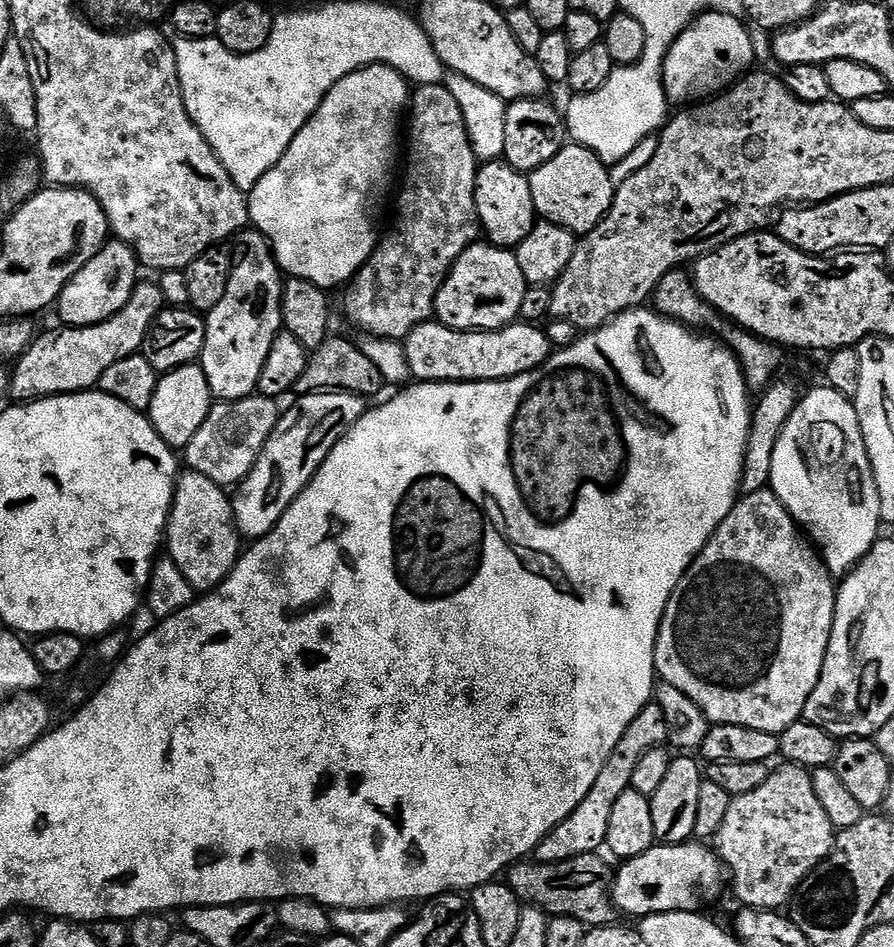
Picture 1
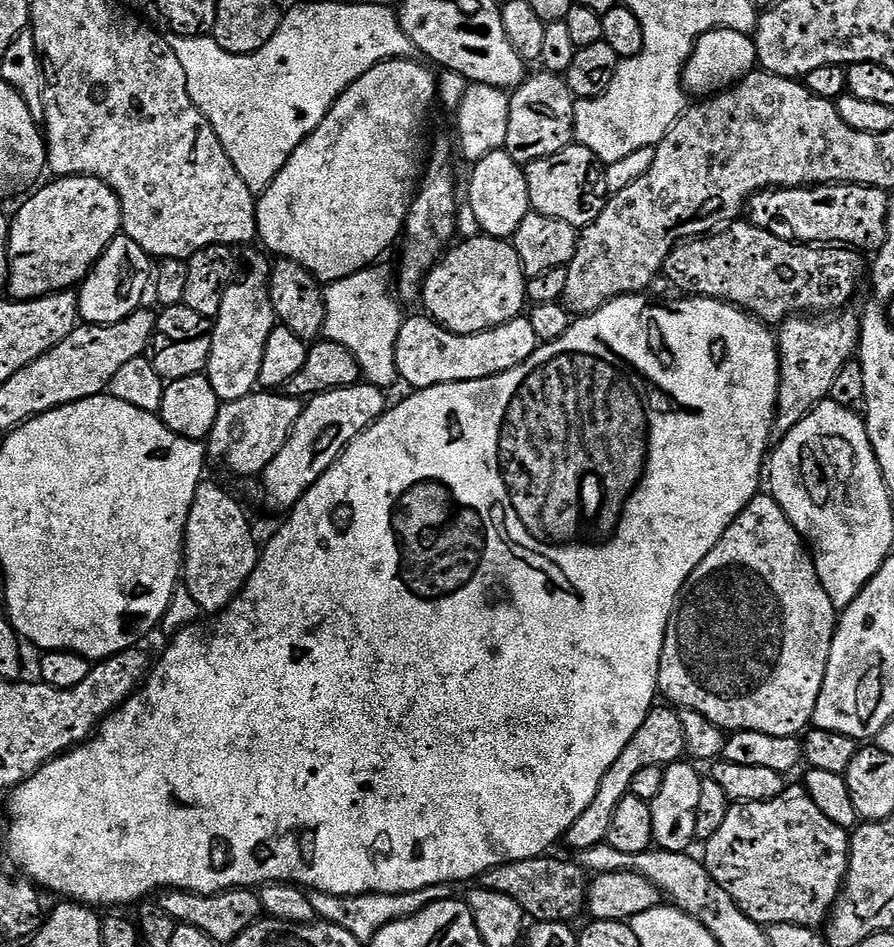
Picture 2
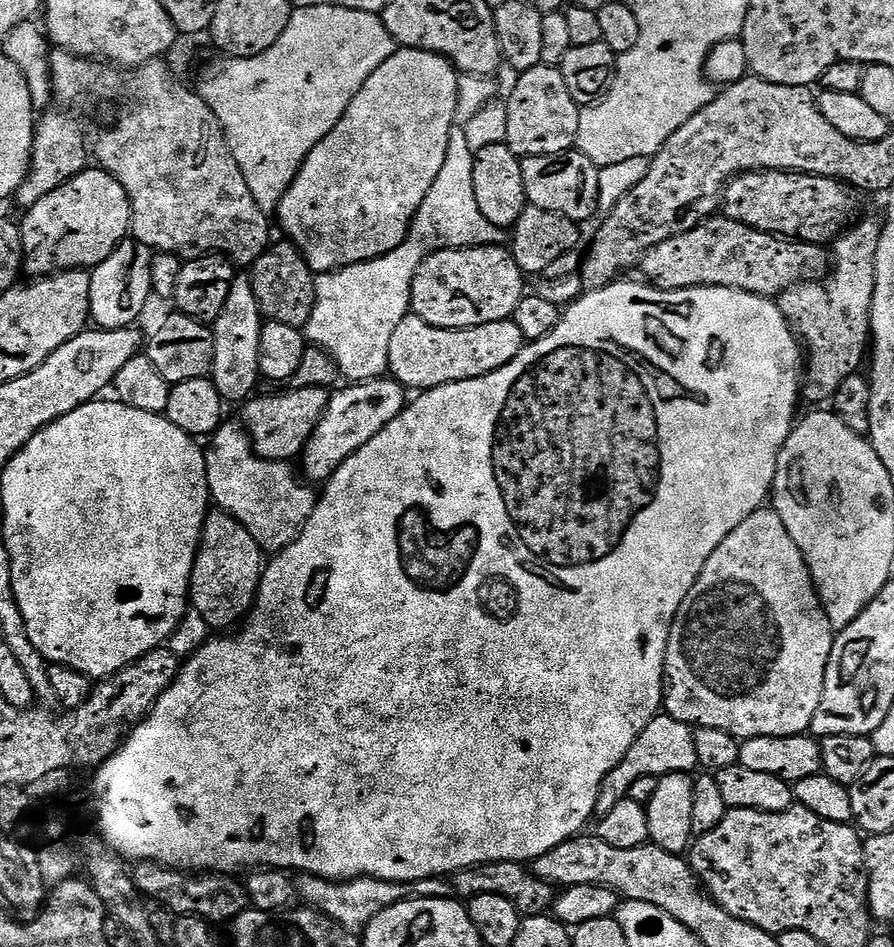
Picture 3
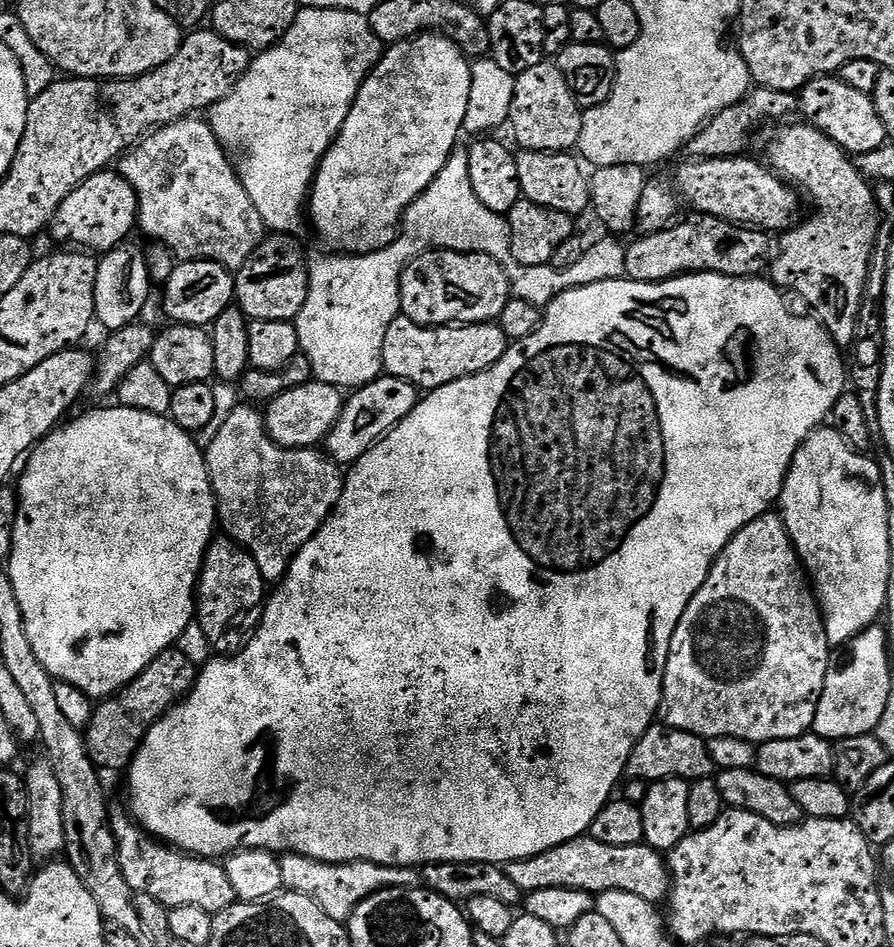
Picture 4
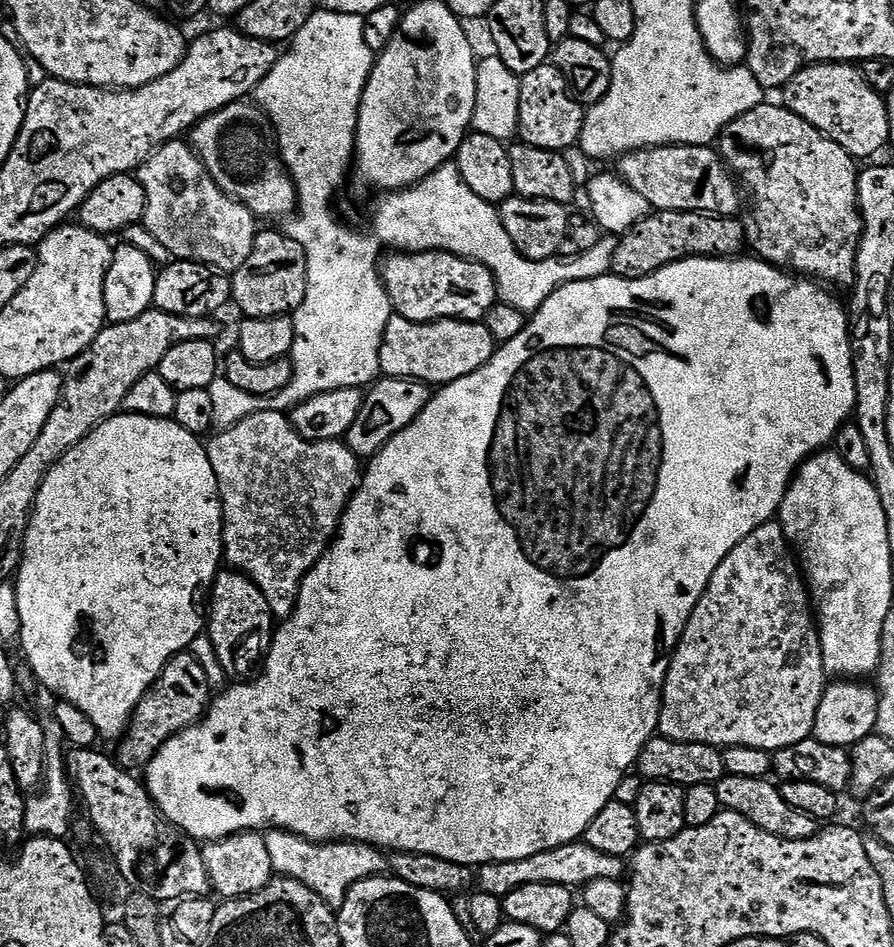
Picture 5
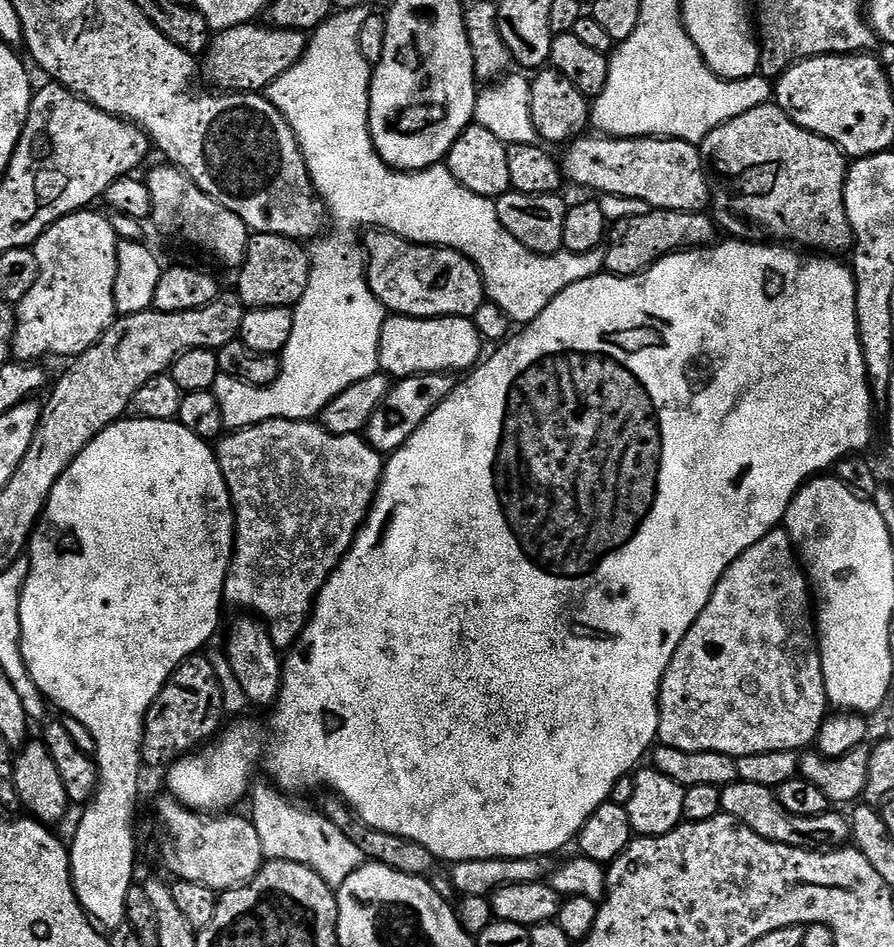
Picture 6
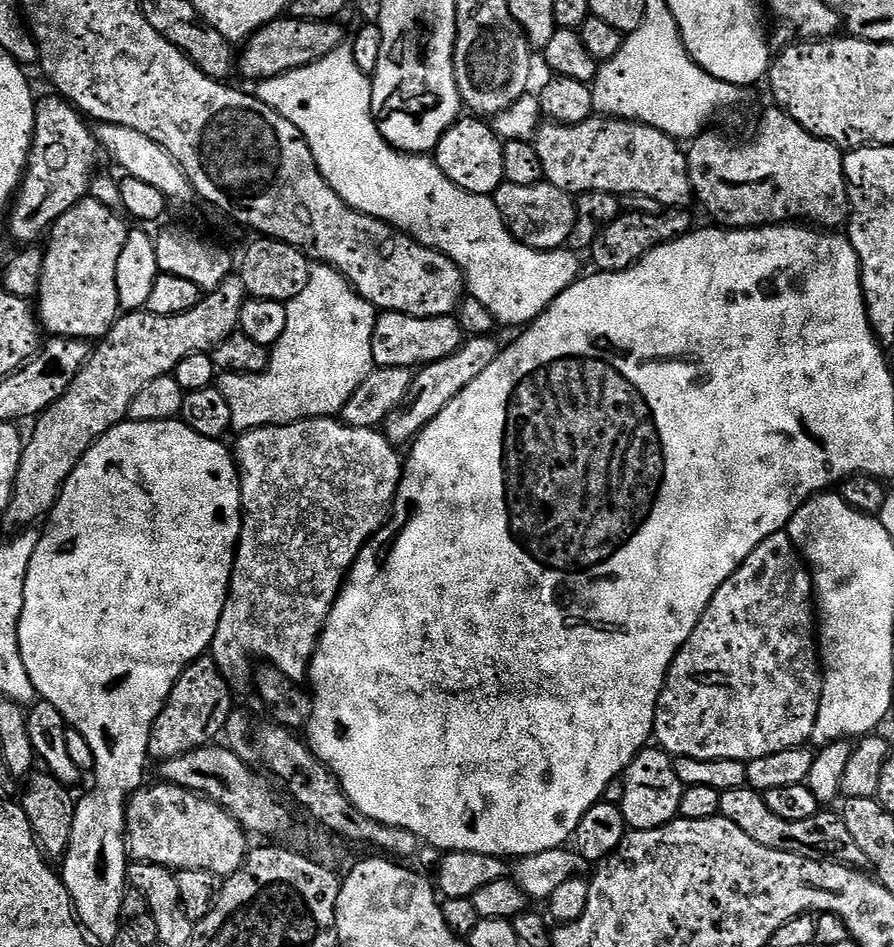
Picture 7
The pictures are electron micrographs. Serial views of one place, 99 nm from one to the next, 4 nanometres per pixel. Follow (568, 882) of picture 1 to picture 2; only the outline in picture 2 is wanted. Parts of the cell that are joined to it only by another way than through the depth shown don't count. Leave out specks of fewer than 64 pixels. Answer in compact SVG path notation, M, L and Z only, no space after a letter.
M551 855L535 856L532 860L519 860L503 864L478 877L479 887L486 890L498 890L498 894L507 894L514 898L518 906L524 908L525 917L533 921L565 922L575 921L579 912L583 913L588 898L589 873L579 863L568 860L551 860Z

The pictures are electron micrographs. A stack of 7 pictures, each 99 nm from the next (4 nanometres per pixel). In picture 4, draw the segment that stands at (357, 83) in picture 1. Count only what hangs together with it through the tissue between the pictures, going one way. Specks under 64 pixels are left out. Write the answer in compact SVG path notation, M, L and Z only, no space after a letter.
M423 31L418 36L412 36L408 40L403 40L391 45L381 55L377 64L372 67L371 74L362 82L358 94L354 97L348 108L348 117L344 119L344 124L340 128L340 134L336 141L328 147L328 153L322 158L319 168L316 169L316 178L312 182L310 199L306 205L307 215L310 217L310 224L316 227L316 232L320 235L320 240L325 244L325 249L336 254L347 254L349 256L365 256L371 252L382 250L394 242L400 231L400 225L404 218L404 211L408 209L419 196L423 196L424 191L438 178L438 174L446 166L450 154L458 146L456 140L464 132L464 119L466 110L470 102L470 74L472 66L469 57L464 55L464 51L450 38L441 36L438 32Z

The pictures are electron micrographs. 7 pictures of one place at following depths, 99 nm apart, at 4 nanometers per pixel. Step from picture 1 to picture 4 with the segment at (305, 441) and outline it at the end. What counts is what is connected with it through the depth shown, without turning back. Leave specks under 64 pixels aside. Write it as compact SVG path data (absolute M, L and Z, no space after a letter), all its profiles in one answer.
M381 374L372 383L355 389L345 399L342 414L330 430L326 441L327 455L341 466L355 464L356 460L371 450L391 428L398 426L398 422L402 422L402 418L406 418L410 410L414 410L417 399L418 390L413 384L387 374Z

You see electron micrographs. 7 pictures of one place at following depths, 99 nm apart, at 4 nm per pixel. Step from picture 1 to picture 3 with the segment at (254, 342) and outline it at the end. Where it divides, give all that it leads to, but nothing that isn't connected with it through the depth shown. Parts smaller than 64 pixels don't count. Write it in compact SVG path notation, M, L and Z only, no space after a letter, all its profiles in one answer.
M237 275L236 281L230 286L226 306L222 306L222 314L214 321L212 328L214 358L210 379L215 384L221 400L225 402L247 401L257 391L256 380L261 379L258 366L258 338L261 323L260 307L258 298L254 298L252 281L247 275Z

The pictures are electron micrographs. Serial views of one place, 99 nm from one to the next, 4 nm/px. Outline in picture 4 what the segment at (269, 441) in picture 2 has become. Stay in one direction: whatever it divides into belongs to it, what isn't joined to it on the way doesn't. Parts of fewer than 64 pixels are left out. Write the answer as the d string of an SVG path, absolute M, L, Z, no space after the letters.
M313 378L308 384L292 388L273 400L263 409L264 425L270 438L283 448L316 448L327 441L330 430L338 422L344 409L346 396L335 384Z

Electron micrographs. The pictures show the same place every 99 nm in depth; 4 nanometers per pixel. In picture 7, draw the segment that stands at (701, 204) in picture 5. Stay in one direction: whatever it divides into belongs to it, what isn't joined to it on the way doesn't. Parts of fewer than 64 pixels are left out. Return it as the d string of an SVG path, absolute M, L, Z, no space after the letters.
M593 118L581 124L541 123L534 143L544 180L569 194L612 192L615 196L654 198L664 208L682 208L694 200L688 157L662 130L636 120Z

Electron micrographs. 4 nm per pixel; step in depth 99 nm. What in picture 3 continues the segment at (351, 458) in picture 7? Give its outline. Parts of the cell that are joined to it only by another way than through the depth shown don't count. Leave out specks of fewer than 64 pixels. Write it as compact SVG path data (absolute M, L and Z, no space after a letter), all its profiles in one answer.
M221 423L220 427L212 433L204 448L208 494L211 503L219 511L230 514L238 521L250 534L250 538L254 538L254 542L258 542L261 550L268 554L275 554L286 546L290 546L298 538L298 534L304 528L304 523L307 522L316 505L317 489L312 489L315 487L311 483L305 482L301 473L297 469L297 473L292 469L293 465L289 461L267 460L259 456L252 448L252 440L243 423L228 423Z

